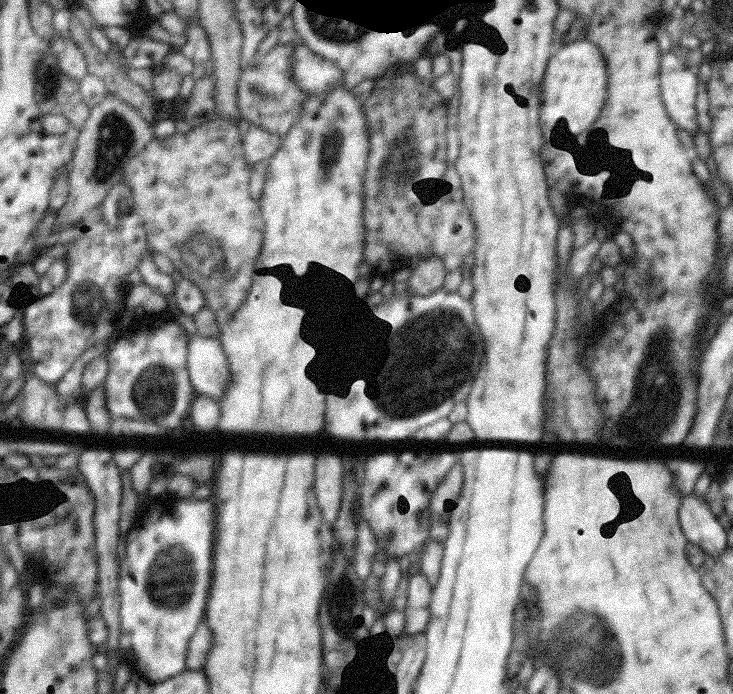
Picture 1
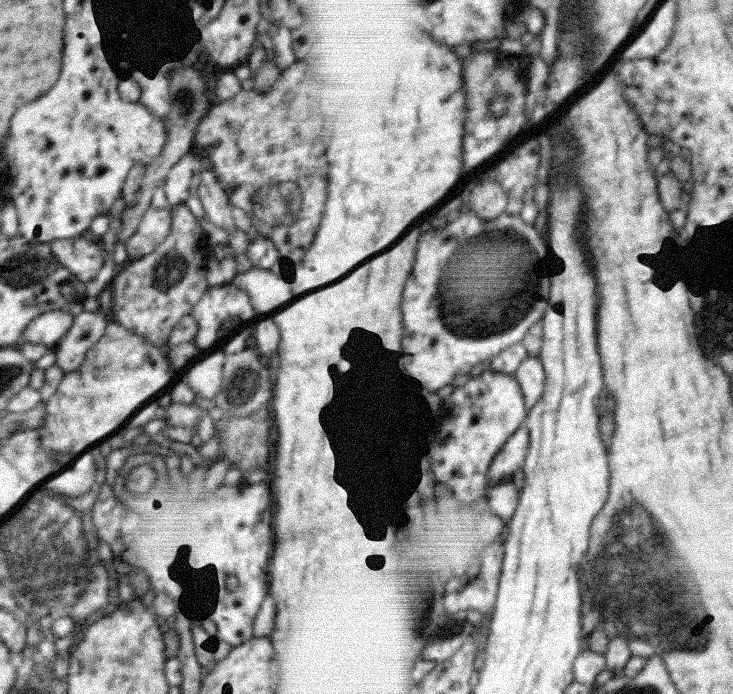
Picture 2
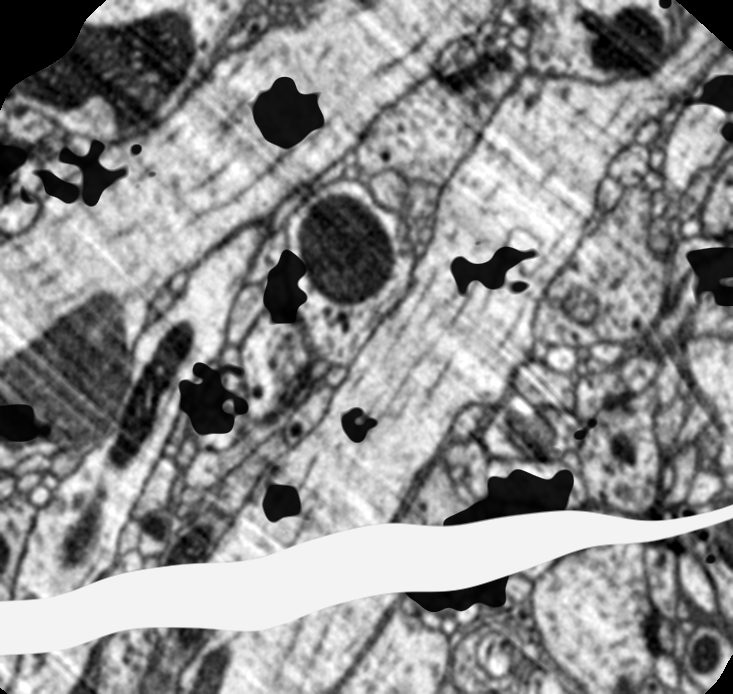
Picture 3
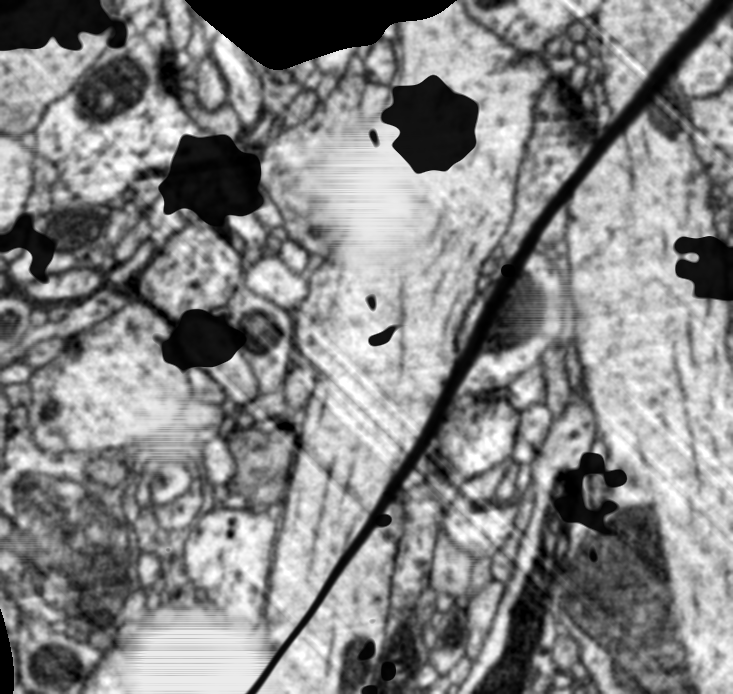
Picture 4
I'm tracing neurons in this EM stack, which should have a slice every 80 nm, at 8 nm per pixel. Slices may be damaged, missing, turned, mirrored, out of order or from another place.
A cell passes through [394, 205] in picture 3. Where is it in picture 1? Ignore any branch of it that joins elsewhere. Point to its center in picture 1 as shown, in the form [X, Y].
[429, 277]

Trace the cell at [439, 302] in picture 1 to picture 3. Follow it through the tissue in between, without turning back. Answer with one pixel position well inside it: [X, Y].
[349, 261]

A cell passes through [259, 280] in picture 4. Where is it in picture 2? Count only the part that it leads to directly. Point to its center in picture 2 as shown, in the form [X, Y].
[272, 296]

